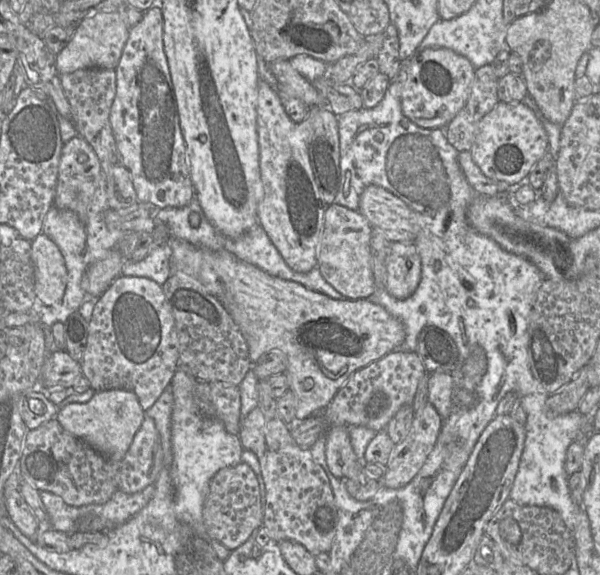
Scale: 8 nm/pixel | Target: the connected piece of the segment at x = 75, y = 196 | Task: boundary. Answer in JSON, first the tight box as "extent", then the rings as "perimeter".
{"extent":[53,136,102,221],"perimeter":[[[81,136],[63,144],[59,160],[58,179],[53,205],[75,212],[81,221],[87,220],[87,209],[102,176],[100,162],[91,146]]]}

